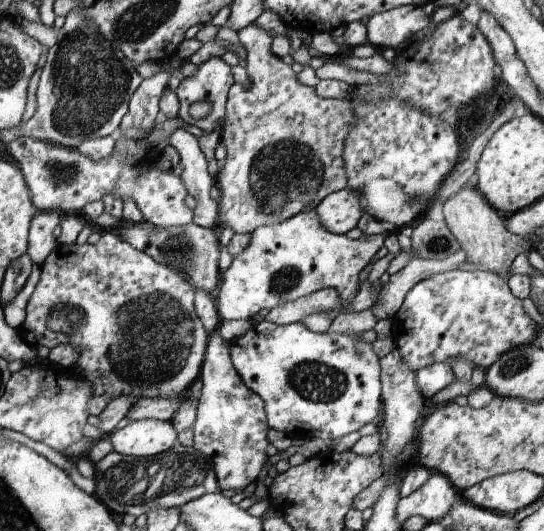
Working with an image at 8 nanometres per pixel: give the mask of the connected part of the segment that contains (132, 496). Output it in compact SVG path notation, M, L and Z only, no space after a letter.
M174 445L174 448L148 458L109 452L94 465L96 495L116 515L148 513L153 510L181 507L189 500L208 493L222 493L214 472L211 455L204 455L196 447Z

